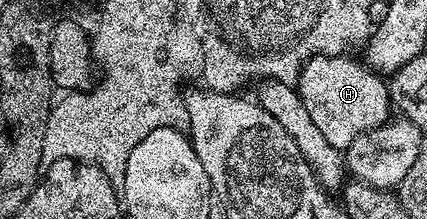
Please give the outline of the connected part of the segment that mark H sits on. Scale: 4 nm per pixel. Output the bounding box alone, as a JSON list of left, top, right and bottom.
[297,54,393,150]

